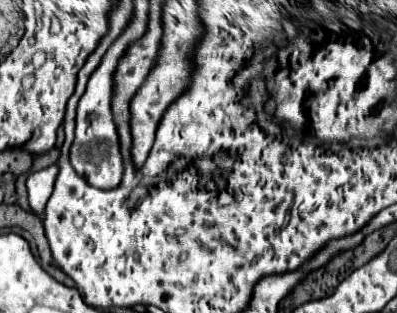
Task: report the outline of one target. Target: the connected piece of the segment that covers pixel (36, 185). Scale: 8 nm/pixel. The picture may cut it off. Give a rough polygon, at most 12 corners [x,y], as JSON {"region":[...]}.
{"region":[[57,165],[31,173],[27,179],[29,205],[43,217],[51,197]]}

